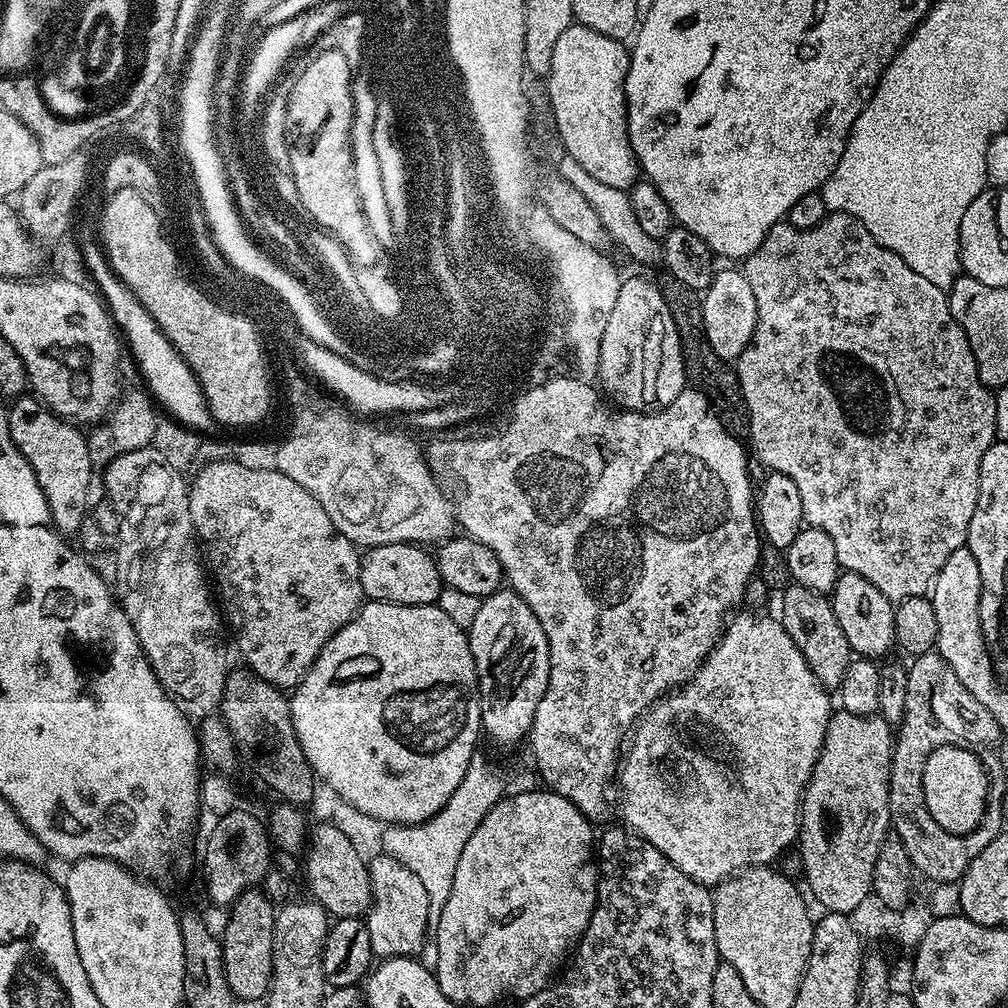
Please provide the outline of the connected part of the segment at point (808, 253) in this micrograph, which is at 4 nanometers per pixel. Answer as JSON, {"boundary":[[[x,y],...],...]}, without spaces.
{"boundary":[[[828,212],[822,222],[813,228],[796,228],[781,222],[766,234],[762,246],[743,261],[742,271],[754,292],[757,302],[756,328],[752,340],[734,360],[736,381],[748,407],[747,435],[752,435],[751,451],[765,464],[765,469],[781,472],[798,486],[802,497],[802,514],[805,525],[826,530],[830,542],[834,542],[834,554],[845,572],[862,574],[870,586],[878,586],[882,594],[893,602],[908,596],[923,596],[938,578],[946,558],[954,550],[968,543],[970,518],[974,518],[974,506],[978,506],[978,474],[982,466],[982,454],[990,450],[997,440],[995,428],[995,400],[993,389],[978,378],[978,366],[970,350],[970,342],[958,326],[954,314],[950,314],[948,293],[934,286],[934,282],[922,278],[922,274],[910,270],[906,262],[894,250],[886,250],[850,214]]]}

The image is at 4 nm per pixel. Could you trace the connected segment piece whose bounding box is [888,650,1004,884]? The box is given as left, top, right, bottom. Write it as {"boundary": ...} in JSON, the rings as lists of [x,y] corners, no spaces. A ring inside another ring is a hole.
{"boundary":[[[935,650],[927,652],[915,657],[911,663],[907,665],[906,714],[895,729],[892,745],[892,765],[890,766],[890,786],[888,787],[888,809],[892,815],[890,824],[898,834],[898,838],[902,838],[902,846],[910,858],[913,869],[919,875],[921,872],[926,879],[932,880],[931,882],[950,884],[959,881],[974,857],[982,850],[986,850],[986,846],[990,846],[992,839],[1002,830],[1003,824],[1000,823],[1004,820],[1004,764],[1000,761],[999,750],[996,749],[1002,739],[1002,733],[998,722],[994,722],[990,710],[986,710],[986,706],[982,706],[982,702],[978,702],[978,698],[974,698],[974,694],[970,694],[970,690],[966,690],[966,686],[962,686],[962,682],[958,682],[958,674],[954,674],[954,670],[950,670],[950,666],[941,658],[939,652]],[[947,744],[959,748],[969,748],[978,759],[983,760],[984,771],[988,773],[988,807],[984,817],[980,819],[980,825],[965,836],[950,834],[938,826],[934,818],[930,816],[930,810],[927,809],[924,801],[923,770],[927,756],[936,747]]]}

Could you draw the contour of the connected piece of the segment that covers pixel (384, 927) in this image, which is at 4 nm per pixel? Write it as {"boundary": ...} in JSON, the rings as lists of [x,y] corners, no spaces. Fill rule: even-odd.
{"boundary":[[[376,854],[368,864],[368,873],[372,887],[372,907],[366,913],[366,923],[373,957],[415,957],[424,944],[424,937],[430,932],[430,901],[426,898],[426,889],[411,870],[398,862],[398,858]]]}

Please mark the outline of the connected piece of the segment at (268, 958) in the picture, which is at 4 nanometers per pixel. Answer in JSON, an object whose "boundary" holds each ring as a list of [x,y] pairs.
{"boundary":[[[248,886],[227,912],[228,921],[224,924],[224,932],[222,931],[222,958],[226,982],[237,1000],[264,1000],[272,981],[276,908],[273,901],[259,887]]]}

